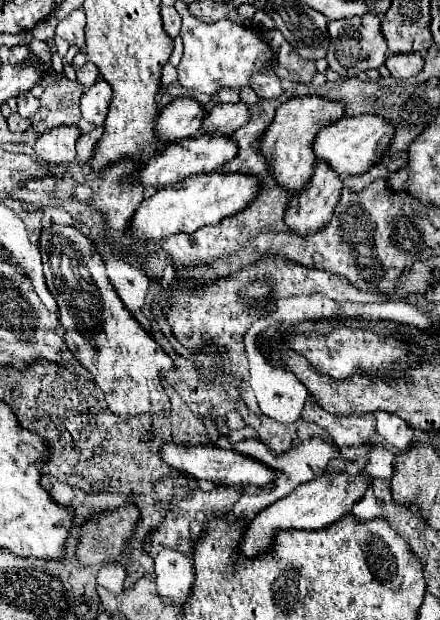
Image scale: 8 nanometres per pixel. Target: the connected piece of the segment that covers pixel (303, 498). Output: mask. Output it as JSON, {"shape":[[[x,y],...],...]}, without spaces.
{"shape":[[[327,473],[317,479],[311,479],[307,483],[301,483],[297,489],[293,489],[287,497],[275,501],[267,509],[263,509],[253,521],[249,521],[243,539],[237,547],[237,553],[247,559],[255,559],[263,553],[269,553],[275,543],[275,535],[279,531],[291,531],[291,529],[303,529],[303,531],[317,531],[325,529],[343,515],[347,515],[355,501],[361,499],[365,489],[369,487],[369,479],[363,475],[349,475],[349,473]]]}

